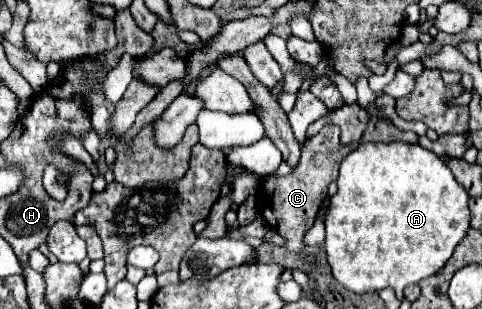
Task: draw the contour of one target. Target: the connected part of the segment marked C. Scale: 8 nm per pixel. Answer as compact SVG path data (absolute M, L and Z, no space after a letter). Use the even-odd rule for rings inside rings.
M329 124L323 126L323 130L309 138L303 152L299 166L291 172L291 176L267 176L261 182L259 188L259 206L261 206L261 216L263 220L275 228L283 238L287 238L287 250L289 252L305 252L303 244L303 234L313 226L321 200L327 194L329 182L337 180L339 176L339 164L341 160L353 152L355 144L341 144L339 140L339 128ZM269 198L269 202L267 202Z

